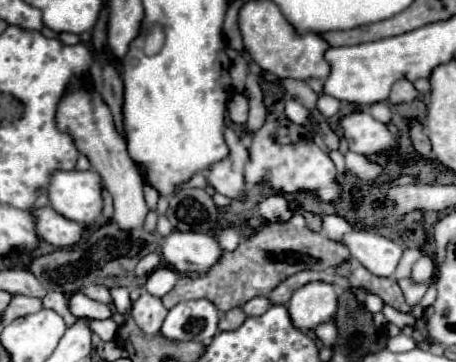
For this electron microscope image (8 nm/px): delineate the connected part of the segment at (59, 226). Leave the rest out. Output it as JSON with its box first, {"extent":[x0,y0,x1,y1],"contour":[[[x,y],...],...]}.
{"extent":[35,207,83,247],"contour":[[[51,207],[35,209],[35,217],[37,217],[37,231],[45,241],[49,241],[55,247],[69,247],[81,239],[83,225],[57,215]]]}

